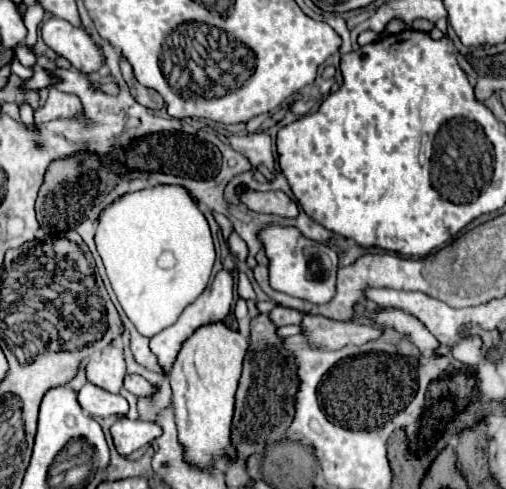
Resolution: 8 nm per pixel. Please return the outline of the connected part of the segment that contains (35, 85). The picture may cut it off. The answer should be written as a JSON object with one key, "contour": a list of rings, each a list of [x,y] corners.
{"contour":[[[37,64],[31,70],[33,70],[33,76],[29,80],[23,80],[21,90],[43,90],[43,88],[55,86],[53,72],[49,72],[47,68],[39,68]]]}

